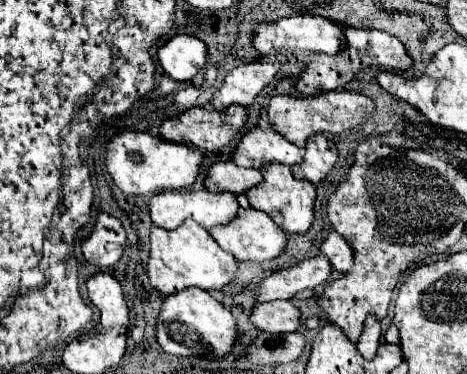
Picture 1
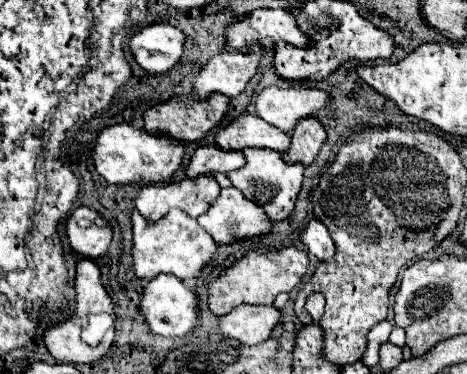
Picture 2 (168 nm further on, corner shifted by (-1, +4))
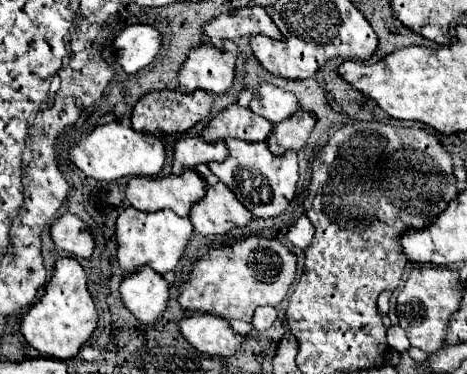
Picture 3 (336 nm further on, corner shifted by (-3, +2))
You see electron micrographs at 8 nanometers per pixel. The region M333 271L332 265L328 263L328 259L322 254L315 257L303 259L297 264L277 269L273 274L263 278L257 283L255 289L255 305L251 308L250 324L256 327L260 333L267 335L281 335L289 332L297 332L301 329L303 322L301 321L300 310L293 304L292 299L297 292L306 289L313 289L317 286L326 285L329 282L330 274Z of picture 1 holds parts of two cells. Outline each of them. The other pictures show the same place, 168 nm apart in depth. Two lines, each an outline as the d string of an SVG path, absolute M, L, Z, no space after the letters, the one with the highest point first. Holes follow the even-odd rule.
M322 254L303 259L293 266L277 269L257 283L255 302L292 300L297 292L326 285L332 271L332 265Z
M291 299L255 303L251 310L250 324L260 333L281 335L297 332L303 326L301 312Z

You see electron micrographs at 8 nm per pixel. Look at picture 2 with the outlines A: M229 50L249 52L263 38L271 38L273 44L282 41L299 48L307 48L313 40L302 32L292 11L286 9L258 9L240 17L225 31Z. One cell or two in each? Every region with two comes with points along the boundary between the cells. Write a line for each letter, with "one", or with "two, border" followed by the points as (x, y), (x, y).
A: one

